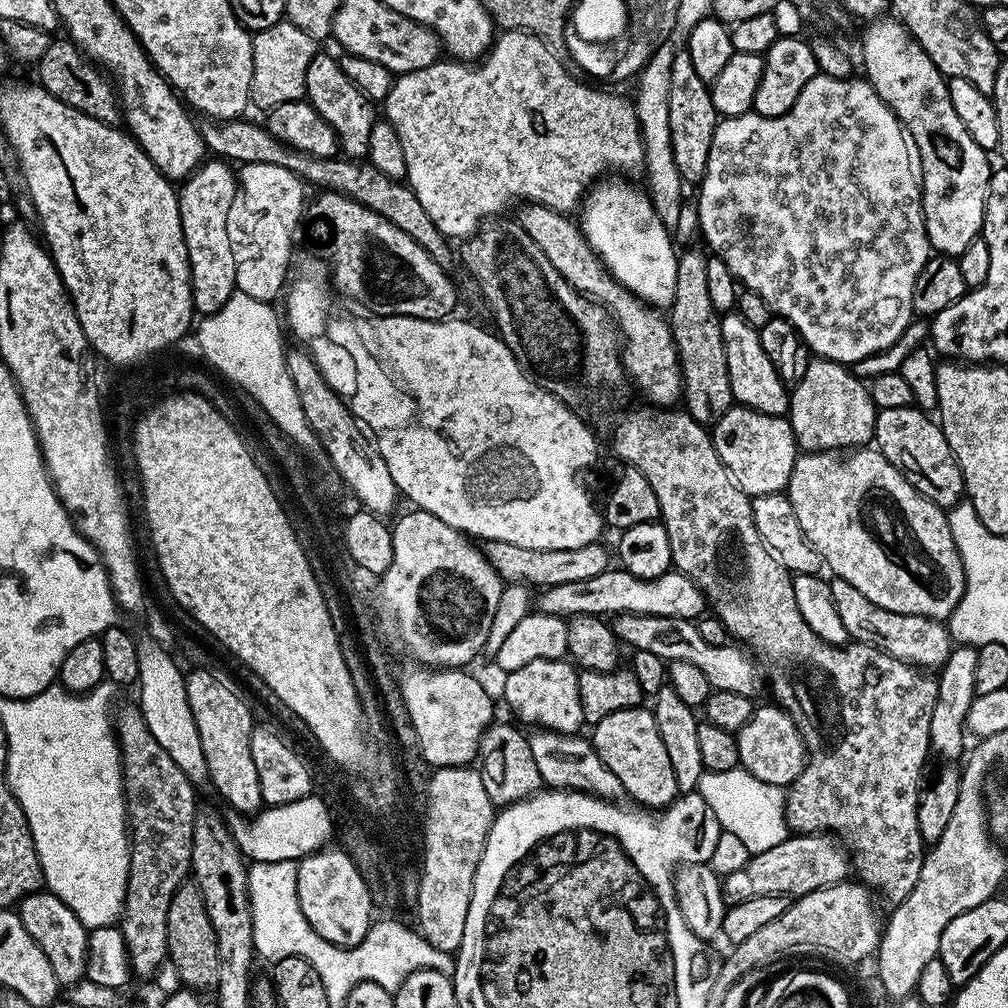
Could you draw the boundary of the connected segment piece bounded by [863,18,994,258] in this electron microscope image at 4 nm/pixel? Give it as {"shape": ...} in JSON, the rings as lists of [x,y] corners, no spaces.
{"shape":[[[895,18],[874,19],[867,25],[864,32],[864,72],[872,89],[896,113],[905,133],[914,145],[918,157],[920,193],[924,196],[924,225],[928,242],[933,253],[958,258],[981,235],[984,227],[984,207],[988,197],[988,183],[994,171],[988,165],[989,153],[970,134],[966,134],[966,126],[962,126],[962,118],[954,114],[954,102],[950,102],[948,80],[930,62],[926,50],[918,46],[918,42],[908,29]]]}

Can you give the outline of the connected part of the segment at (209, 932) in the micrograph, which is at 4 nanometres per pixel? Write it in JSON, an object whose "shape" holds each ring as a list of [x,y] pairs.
{"shape":[[[185,882],[174,894],[168,911],[168,960],[176,967],[180,980],[185,989],[208,990],[215,989],[220,969],[218,954],[218,938],[214,938],[214,926],[210,926],[210,914],[206,914],[206,902],[202,902],[202,894],[196,889],[195,883]]]}

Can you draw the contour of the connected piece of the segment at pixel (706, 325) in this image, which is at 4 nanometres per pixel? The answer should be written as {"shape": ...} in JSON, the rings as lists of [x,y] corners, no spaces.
{"shape":[[[694,247],[681,251],[676,257],[678,279],[674,282],[670,323],[672,337],[676,343],[676,353],[680,356],[683,407],[699,424],[711,426],[717,424],[722,414],[726,414],[728,409],[733,407],[734,401],[726,366],[724,339],[720,329],[721,317],[710,303],[706,282],[708,256]]]}

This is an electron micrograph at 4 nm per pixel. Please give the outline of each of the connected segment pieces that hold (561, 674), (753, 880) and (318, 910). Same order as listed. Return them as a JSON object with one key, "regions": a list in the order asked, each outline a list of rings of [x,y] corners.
{"regions":[[[[538,658],[538,662],[529,662],[503,677],[504,700],[516,711],[515,719],[521,725],[536,724],[532,726],[549,732],[579,733],[584,724],[584,715],[577,675],[577,669],[567,659]]],[[[792,834],[787,840],[755,853],[742,870],[723,877],[725,901],[741,904],[759,896],[805,896],[819,888],[843,884],[850,876],[850,853],[839,839],[828,834]]],[[[329,847],[305,856],[297,870],[297,894],[306,921],[326,940],[338,947],[352,948],[367,936],[374,921],[374,897],[355,868],[355,862],[339,847]]]]}

